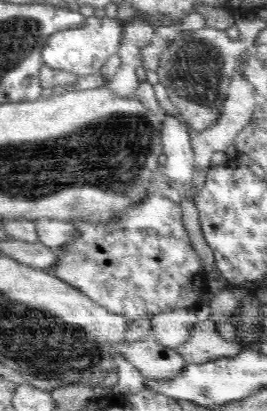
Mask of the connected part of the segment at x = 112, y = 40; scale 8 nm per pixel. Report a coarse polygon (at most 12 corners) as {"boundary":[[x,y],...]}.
{"boundary":[[93,16],[52,34],[44,64],[80,78],[119,53],[123,24]]}

